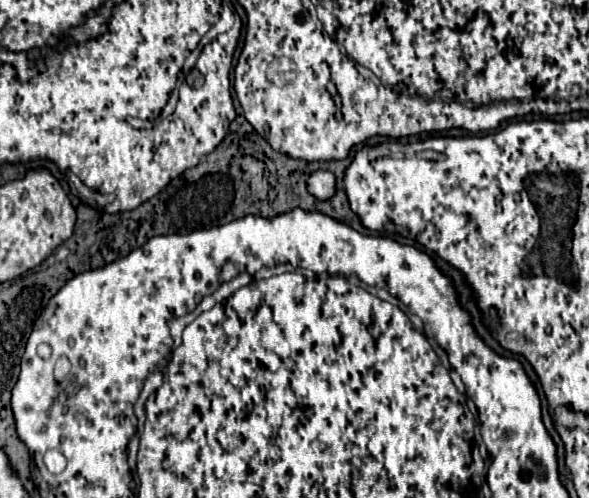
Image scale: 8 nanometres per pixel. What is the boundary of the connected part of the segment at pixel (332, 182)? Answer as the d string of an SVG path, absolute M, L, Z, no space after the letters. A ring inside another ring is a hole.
M316 170L308 178L308 192L318 200L330 200L336 194L336 176L330 170Z

